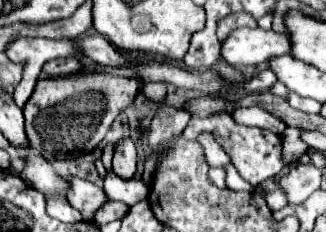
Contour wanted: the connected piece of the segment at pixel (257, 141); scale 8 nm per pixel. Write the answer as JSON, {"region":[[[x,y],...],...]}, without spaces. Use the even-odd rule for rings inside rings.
{"region":[[[216,114],[210,118],[192,118],[184,130],[184,138],[186,140],[194,140],[196,132],[198,136],[208,132],[214,136],[214,140],[224,148],[224,152],[232,158],[234,166],[238,168],[240,176],[249,182],[253,187],[259,185],[263,180],[280,174],[284,166],[284,158],[282,158],[282,136],[272,134],[268,130],[262,128],[250,128],[250,126],[240,126],[232,120],[230,114]]]}

